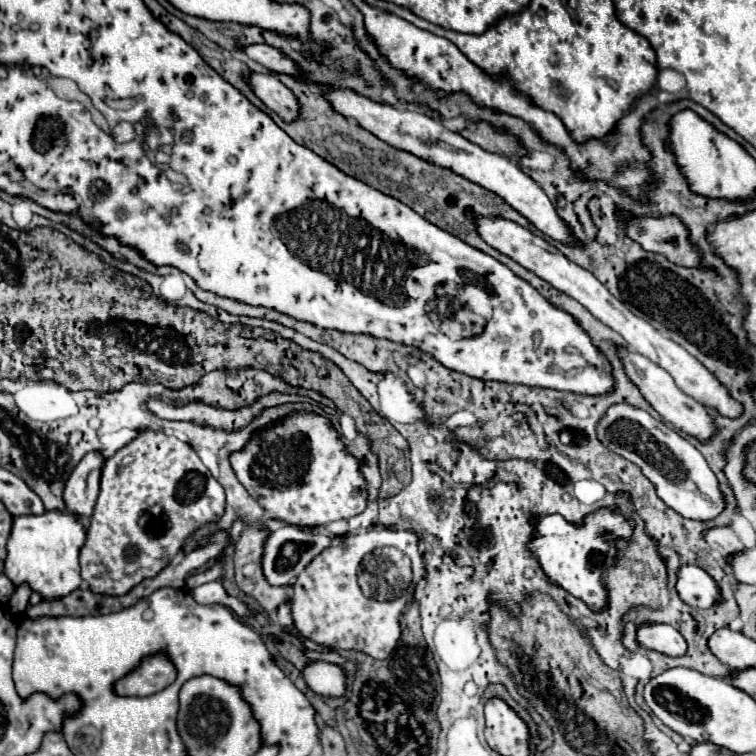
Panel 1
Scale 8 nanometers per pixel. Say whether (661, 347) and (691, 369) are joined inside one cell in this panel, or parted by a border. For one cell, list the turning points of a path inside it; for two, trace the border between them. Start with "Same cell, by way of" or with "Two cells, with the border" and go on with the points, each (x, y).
Same cell, by way of (688, 366)

